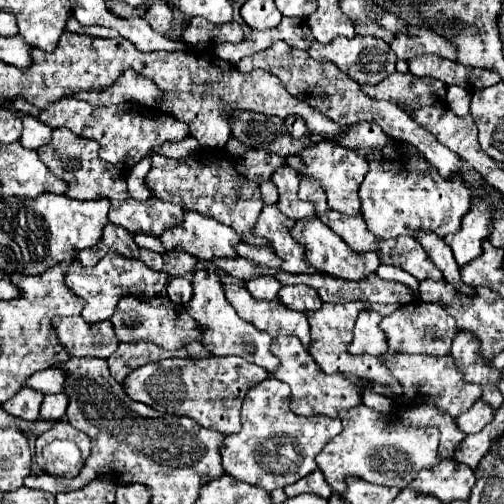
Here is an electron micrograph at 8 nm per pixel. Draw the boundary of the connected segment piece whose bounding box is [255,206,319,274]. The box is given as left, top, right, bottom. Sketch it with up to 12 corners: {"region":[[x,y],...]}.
{"region":[[265,206],[255,234],[271,242],[291,274],[319,272],[291,236],[295,220]]}

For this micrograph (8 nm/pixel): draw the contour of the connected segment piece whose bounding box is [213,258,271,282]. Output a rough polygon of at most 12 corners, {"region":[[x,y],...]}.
{"region":[[217,258],[213,264],[227,274],[247,280],[271,270],[259,270],[245,258]]}

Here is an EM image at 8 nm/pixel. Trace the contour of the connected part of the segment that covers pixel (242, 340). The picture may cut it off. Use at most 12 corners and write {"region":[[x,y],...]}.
{"region":[[195,272],[187,312],[215,356],[241,356],[273,374],[273,338],[223,294],[217,274]]}

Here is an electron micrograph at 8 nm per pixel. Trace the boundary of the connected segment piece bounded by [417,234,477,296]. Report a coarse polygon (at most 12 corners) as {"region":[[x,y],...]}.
{"region":[[419,234],[423,250],[443,272],[445,280],[461,294],[475,296],[463,284],[459,266],[443,238]]}

